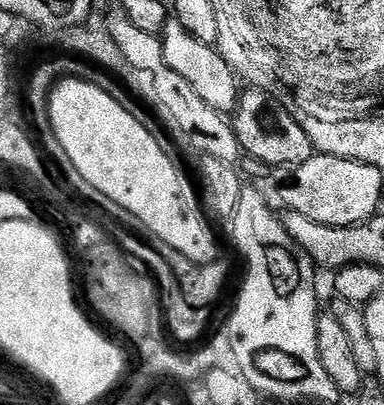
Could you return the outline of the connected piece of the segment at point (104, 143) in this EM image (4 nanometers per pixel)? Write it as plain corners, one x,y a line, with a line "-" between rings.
66,76
63,78
66,79
64,79
63,82
61,79
49,93
50,127
56,132
56,140
60,144
60,148
64,148
64,152
68,152
68,160
72,160
72,164
76,164
76,172
80,176
84,176
84,180
88,180
91,191
93,191
94,194
108,196
108,200
116,200
116,204
120,204
120,208
124,208
129,214
136,216
136,220
140,220
140,224
147,226
151,234
154,234
160,240
164,240
164,244
172,244
172,248
176,248
176,252
188,256
188,260
199,264
215,261
215,259
219,257
218,242
214,239
214,234
210,231
209,224
202,219
204,206
200,201
199,191
196,189
196,186
196,191
194,191
193,184
181,174
183,171
180,167
176,164
172,164
172,160
168,160
168,156
164,156
164,151
160,149
160,144
156,144
156,140
152,140
152,132
148,132
148,128
144,128
144,124
140,124
140,120
136,120
136,116
132,116
132,112
128,112
119,102
112,100
112,96
108,96
108,92
104,92
104,88
100,88
91,82
86,82
77,76

